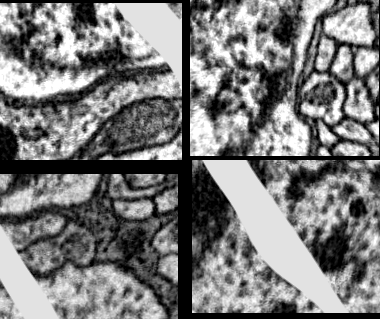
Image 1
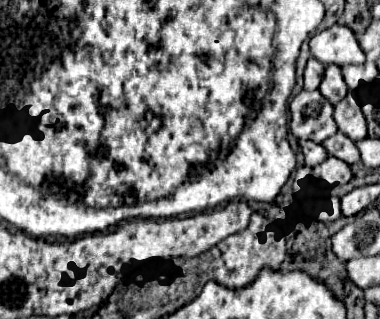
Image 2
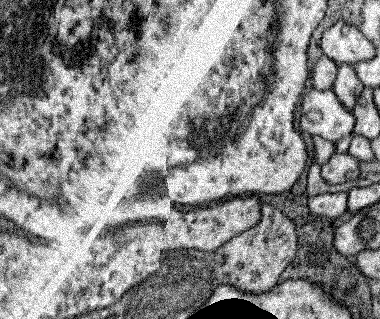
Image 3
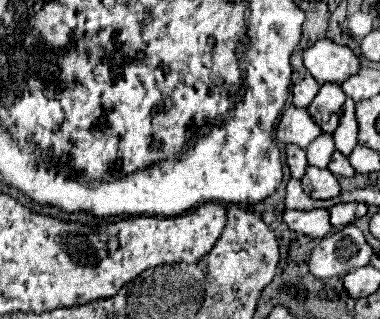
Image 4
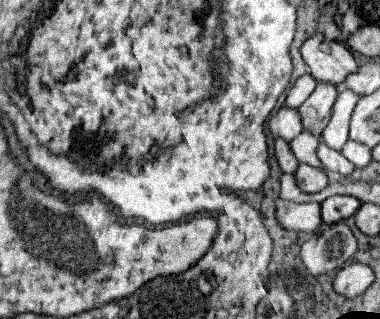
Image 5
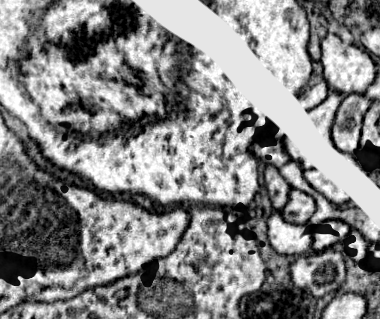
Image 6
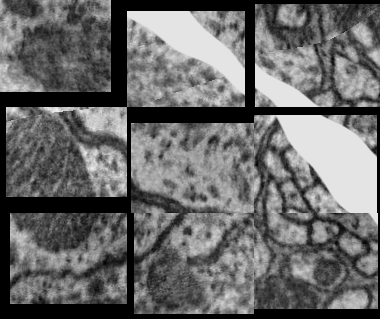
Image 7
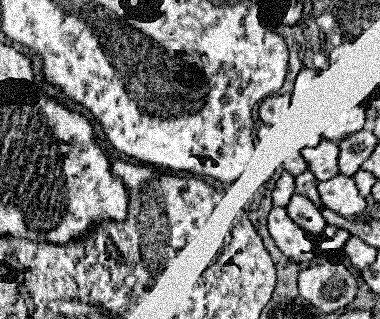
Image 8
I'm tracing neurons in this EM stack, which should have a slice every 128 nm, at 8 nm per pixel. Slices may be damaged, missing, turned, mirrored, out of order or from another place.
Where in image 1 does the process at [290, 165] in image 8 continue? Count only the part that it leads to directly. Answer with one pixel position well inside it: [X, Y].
[322, 97]

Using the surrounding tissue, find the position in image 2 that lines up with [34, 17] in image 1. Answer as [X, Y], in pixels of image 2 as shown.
[57, 162]

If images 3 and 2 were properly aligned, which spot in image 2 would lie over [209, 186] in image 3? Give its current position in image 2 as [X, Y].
[191, 194]

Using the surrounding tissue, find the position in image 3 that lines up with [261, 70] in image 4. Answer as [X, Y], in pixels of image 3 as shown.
[277, 60]

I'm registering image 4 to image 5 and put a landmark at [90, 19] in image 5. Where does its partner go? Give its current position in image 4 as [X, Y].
[86, 8]

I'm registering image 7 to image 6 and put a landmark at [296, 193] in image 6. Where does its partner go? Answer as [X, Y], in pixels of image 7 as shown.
[296, 205]

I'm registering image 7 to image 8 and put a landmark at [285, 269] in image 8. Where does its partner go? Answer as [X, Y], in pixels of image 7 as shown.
[278, 259]

